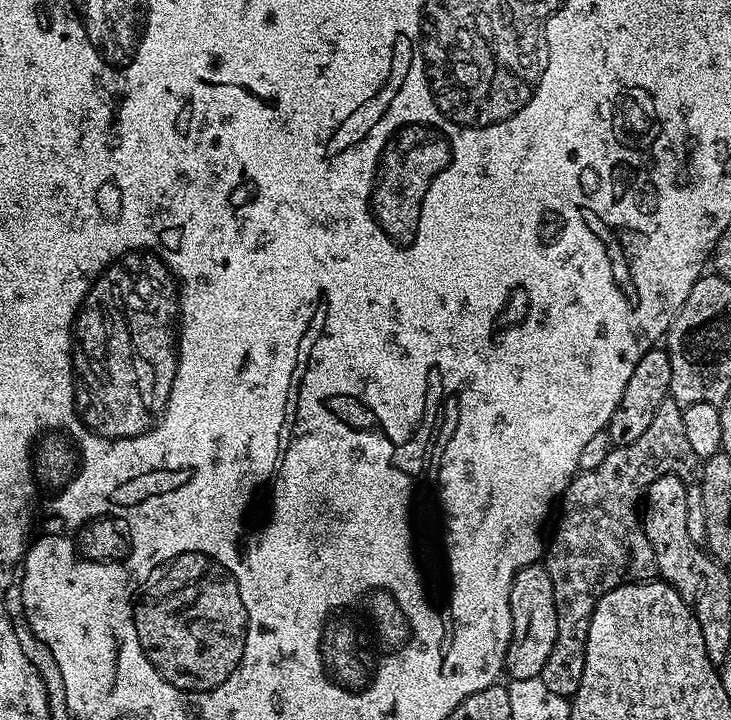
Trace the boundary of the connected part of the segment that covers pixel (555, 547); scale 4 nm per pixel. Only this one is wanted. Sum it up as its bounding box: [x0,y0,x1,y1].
[539,400,698,698]

